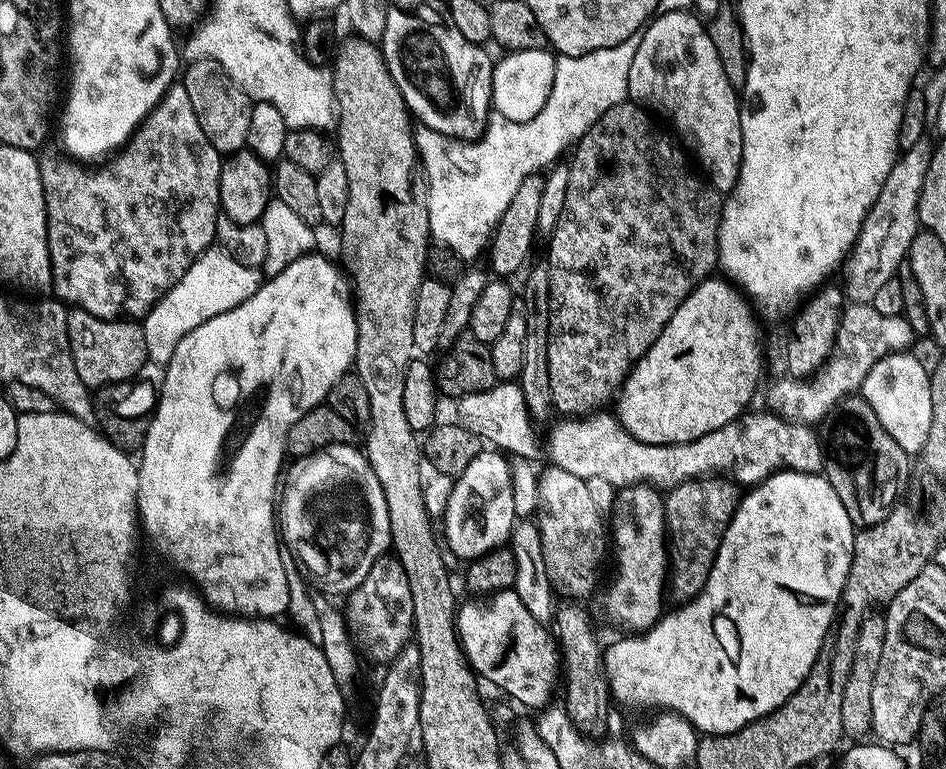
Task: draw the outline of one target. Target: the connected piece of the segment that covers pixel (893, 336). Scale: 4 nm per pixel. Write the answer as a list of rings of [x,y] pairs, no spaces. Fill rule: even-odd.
[[[851,303],[843,309],[835,344],[825,363],[808,379],[784,376],[776,381],[766,392],[765,407],[773,415],[792,423],[809,426],[821,423],[837,402],[861,389],[866,374],[877,361],[893,352],[909,349],[914,339],[910,324],[903,316],[888,316],[878,313],[871,305]]]

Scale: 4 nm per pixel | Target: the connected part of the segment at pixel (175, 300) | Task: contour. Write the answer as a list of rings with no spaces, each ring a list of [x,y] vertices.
[[[207,248],[192,263],[190,270],[182,274],[180,281],[143,317],[142,327],[149,361],[168,365],[178,342],[182,342],[190,330],[202,326],[202,322],[210,322],[210,318],[218,314],[226,314],[226,310],[234,310],[234,306],[246,302],[246,298],[256,293],[261,283],[260,268],[242,266],[242,262],[235,260],[225,248]]]

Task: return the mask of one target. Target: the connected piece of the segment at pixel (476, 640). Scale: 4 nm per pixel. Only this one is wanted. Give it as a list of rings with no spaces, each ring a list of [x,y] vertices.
[[[515,590],[493,592],[487,598],[468,598],[456,609],[456,635],[463,647],[464,657],[472,666],[472,671],[484,676],[496,688],[501,688],[509,701],[517,700],[528,708],[540,710],[549,703],[552,696],[552,683],[558,680],[558,645],[545,625],[539,624],[522,606],[522,598],[518,598]]]

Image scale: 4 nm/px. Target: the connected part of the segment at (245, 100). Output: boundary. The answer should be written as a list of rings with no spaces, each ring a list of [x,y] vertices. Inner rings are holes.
[[[194,60],[187,68],[189,76],[183,77],[182,83],[190,94],[190,100],[194,102],[194,112],[198,114],[198,122],[206,138],[210,138],[210,146],[214,146],[214,150],[221,154],[241,151],[248,143],[253,101],[233,80],[228,79],[222,66],[212,60]]]

